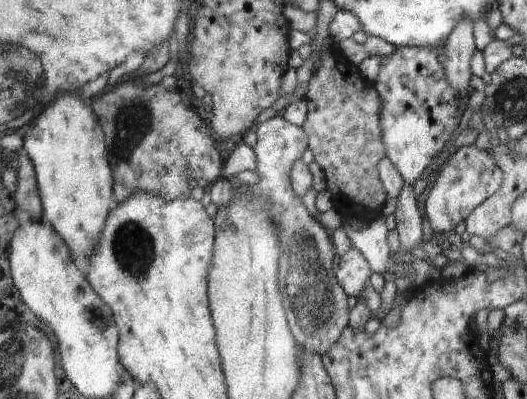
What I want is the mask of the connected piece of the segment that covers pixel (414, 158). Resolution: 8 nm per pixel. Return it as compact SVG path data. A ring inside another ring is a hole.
M436 46L400 47L391 56L382 57L379 74L376 76L376 90L382 99L382 132L387 158L395 164L403 182L408 185L420 179L436 150L442 150L442 146L456 130L462 108L468 108L468 96L460 95L459 91L451 86L446 76L446 68L442 70L442 64L436 60L436 56Z

